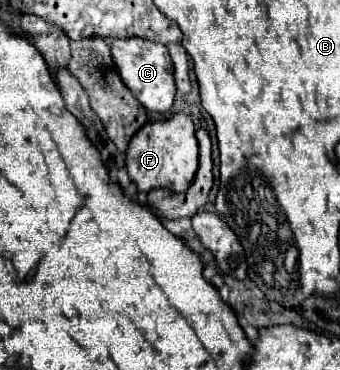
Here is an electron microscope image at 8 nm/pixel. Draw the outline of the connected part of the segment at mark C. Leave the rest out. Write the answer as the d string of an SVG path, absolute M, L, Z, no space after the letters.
M113 40L111 42L113 62L117 66L117 72L123 80L123 84L137 96L137 100L151 112L169 112L175 100L175 80L173 80L173 62L169 58L169 52L163 44L151 42L151 40Z

